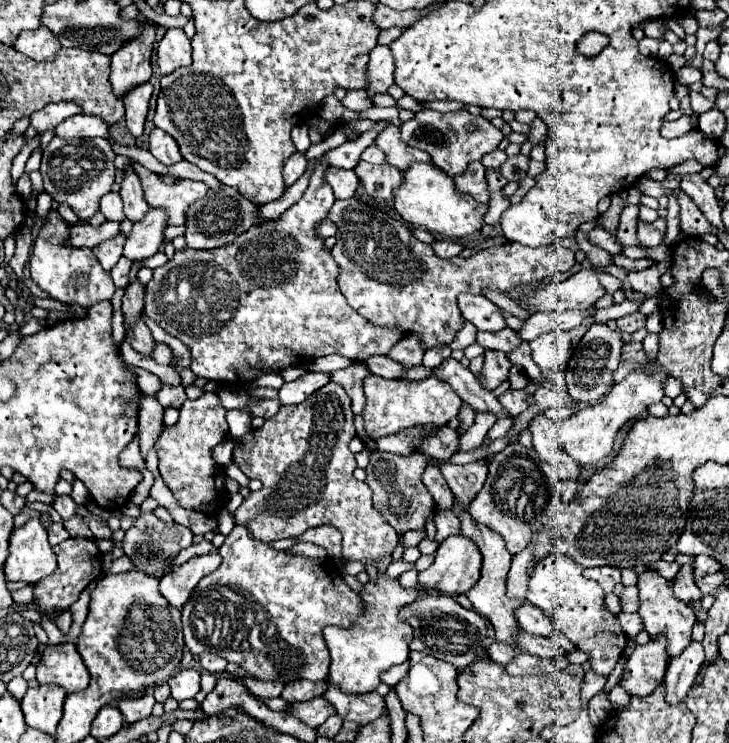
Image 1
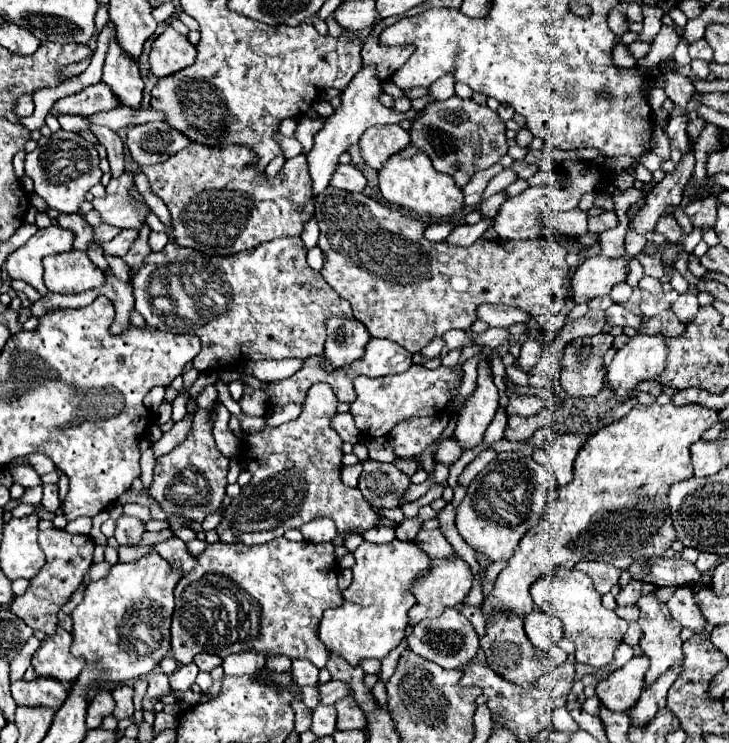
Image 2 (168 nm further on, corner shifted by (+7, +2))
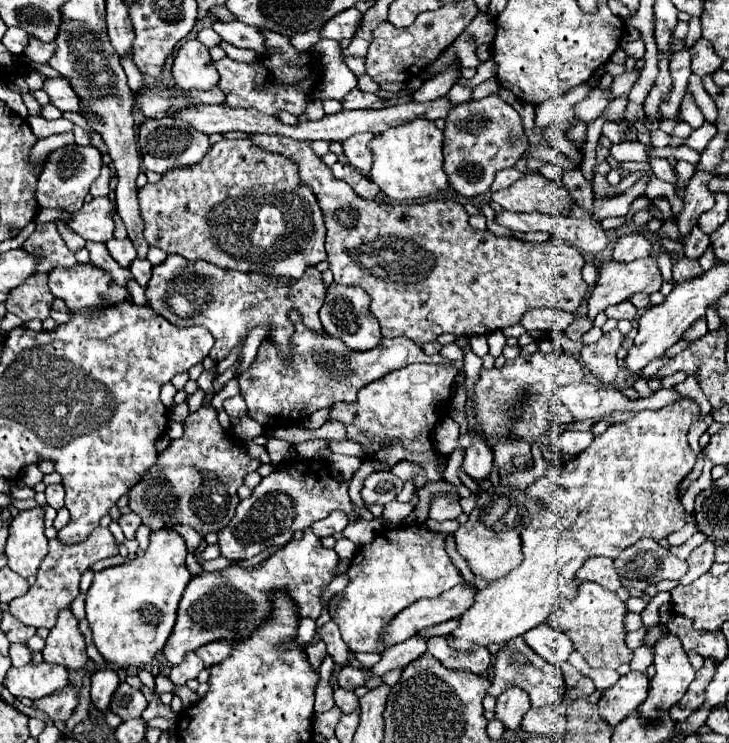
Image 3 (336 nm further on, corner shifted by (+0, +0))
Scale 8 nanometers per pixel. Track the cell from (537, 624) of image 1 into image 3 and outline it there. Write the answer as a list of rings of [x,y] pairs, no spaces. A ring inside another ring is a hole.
[[[547,622],[527,630],[523,634],[523,638],[539,656],[543,656],[545,660],[549,660],[555,666],[563,666],[569,652],[573,650],[571,640],[563,632],[557,632],[555,628],[549,628]]]

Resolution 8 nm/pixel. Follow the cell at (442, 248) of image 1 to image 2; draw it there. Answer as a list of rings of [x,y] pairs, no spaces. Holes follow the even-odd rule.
[[[482,218],[478,224],[460,224],[448,238],[446,242],[450,244],[456,244],[456,246],[470,246],[474,244],[478,238],[484,236],[484,232],[488,228],[494,226],[494,220],[492,218]]]

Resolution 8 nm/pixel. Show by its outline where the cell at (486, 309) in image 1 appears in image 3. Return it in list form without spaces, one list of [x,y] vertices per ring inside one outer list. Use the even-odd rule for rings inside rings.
[[[529,310],[521,316],[519,324],[529,332],[541,332],[541,330],[565,330],[573,322],[571,312],[559,312],[559,310]]]

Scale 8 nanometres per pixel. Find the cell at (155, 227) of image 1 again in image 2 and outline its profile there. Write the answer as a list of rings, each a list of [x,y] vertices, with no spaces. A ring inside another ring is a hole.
[[[122,230],[116,238],[112,238],[110,242],[104,242],[102,248],[104,248],[104,254],[106,256],[124,256],[130,248],[130,244],[134,242],[136,238],[136,230]]]

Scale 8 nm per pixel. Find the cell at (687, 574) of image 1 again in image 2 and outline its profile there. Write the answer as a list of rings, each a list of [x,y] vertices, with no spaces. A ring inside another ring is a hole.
[[[676,590],[674,596],[668,600],[668,610],[670,610],[670,616],[680,622],[684,628],[696,632],[696,634],[706,634],[704,630],[704,618],[694,602],[694,592],[692,590]]]

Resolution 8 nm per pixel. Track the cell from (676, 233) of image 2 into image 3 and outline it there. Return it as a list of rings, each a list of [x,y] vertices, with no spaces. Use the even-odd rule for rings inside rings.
[[[695,226],[695,228],[687,234],[687,238],[683,240],[683,246],[685,246],[685,252],[689,254],[689,258],[699,258],[699,256],[707,250],[707,246],[709,246],[709,236],[703,234],[703,232],[699,230],[699,226]]]

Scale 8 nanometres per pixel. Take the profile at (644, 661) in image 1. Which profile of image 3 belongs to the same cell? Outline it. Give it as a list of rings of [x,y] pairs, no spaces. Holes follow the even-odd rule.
[[[629,672],[619,678],[619,682],[607,688],[599,700],[599,716],[611,726],[625,720],[639,704],[647,698],[649,676],[645,672]]]

